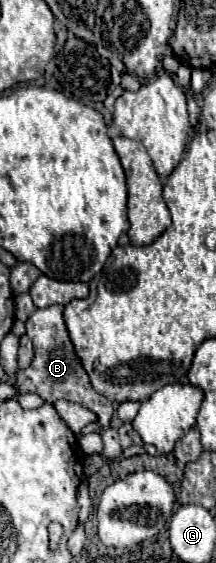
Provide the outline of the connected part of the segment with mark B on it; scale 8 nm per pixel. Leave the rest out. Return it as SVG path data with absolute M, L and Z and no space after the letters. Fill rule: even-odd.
M50 305L46 309L36 309L36 313L30 315L30 319L26 321L26 335L34 343L34 359L28 369L16 371L16 389L20 395L38 393L42 399L50 403L56 403L58 399L80 403L98 415L96 429L102 429L110 423L110 417L114 413L112 403L104 395L94 391L94 387L90 385L90 377L82 367L80 359L76 357L68 329L64 325L62 311L64 311L62 305Z

